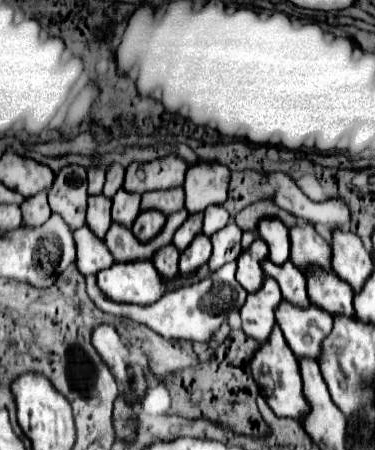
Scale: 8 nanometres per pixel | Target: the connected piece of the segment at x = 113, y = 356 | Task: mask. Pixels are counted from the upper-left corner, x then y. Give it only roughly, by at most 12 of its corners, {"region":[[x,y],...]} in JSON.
{"region":[[109,324],[93,328],[95,350],[129,400],[143,398],[143,370]]}

